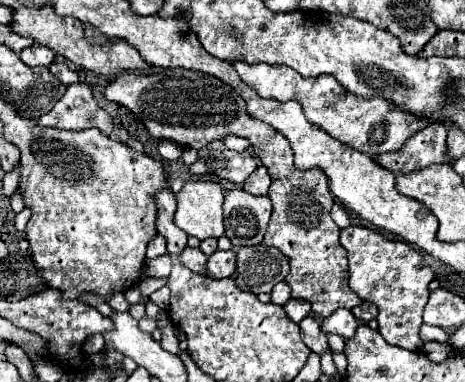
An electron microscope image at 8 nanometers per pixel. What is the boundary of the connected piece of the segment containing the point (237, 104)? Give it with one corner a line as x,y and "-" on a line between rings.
166,68
166,70
156,70
152,74
128,72
128,74
118,76
114,82
110,82
104,90
104,96
110,102
130,108
144,122
148,132
158,140
174,140
186,148
196,148
196,150
200,150
202,146
206,146
212,140
222,140
226,134
234,134
234,136
242,136
242,138
250,140
252,150
256,152
260,162
268,168
270,178
272,178
268,198
272,200
274,210
272,210
272,218
268,222
268,230
264,234
264,244
276,246
280,252
284,252
290,258
290,274
286,276
286,282
292,288
292,298
308,300
312,304
312,312
322,318
326,318
328,314
332,314
338,308
352,310
356,304
362,302
356,296
356,292
352,292
348,288
348,276
350,276
348,252
340,244
340,228
334,224
334,220
330,216
330,210
334,206
334,196
328,188
328,180
326,180
324,172
320,172
320,168
310,168
310,170
296,168
288,138
278,134
270,124
252,118
246,112
246,102
226,82
222,82
210,74
204,74
204,72
184,70
184,68

